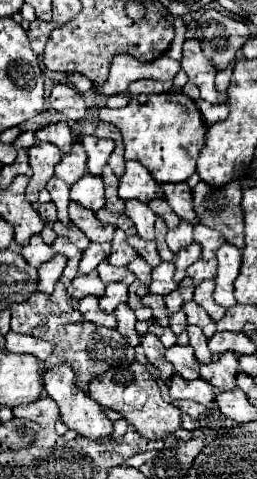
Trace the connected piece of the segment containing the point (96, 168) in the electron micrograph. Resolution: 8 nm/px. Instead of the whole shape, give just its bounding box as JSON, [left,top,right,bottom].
[81,135,113,175]

